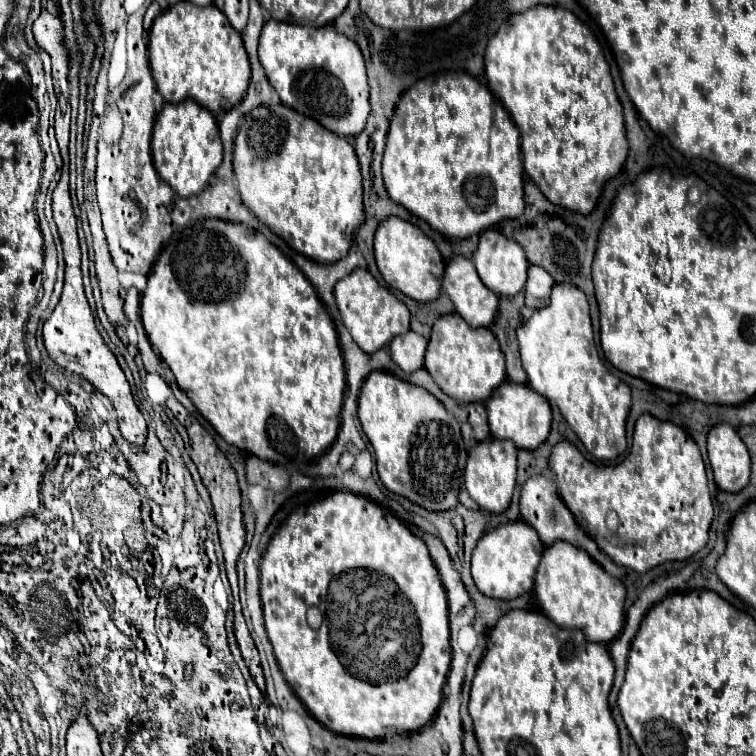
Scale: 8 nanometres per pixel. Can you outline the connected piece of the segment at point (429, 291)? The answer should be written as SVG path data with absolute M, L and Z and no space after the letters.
M386 218L384 226L376 230L374 254L376 254L376 264L382 278L392 288L400 290L402 294L406 294L416 302L432 302L440 296L446 262L440 256L436 244L414 224L400 218Z

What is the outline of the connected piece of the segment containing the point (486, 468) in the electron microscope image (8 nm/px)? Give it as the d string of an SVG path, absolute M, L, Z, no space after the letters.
M488 438L472 448L464 470L464 486L472 496L472 500L482 510L500 514L510 506L512 492L516 486L516 452L518 448L510 440L500 440L500 438Z

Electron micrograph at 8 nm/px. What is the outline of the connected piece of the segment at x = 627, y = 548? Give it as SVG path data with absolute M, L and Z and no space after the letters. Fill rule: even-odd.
M642 414L636 422L636 432L634 432L634 444L632 444L632 450L628 454L628 458L618 464L618 466L596 466L592 462L588 462L574 444L570 442L560 442L554 446L552 450L552 456L550 456L550 468L554 470L556 474L556 482L558 482L558 492L562 496L562 500L566 502L566 506L572 510L572 514L576 516L576 522L578 526L588 532L596 542L598 546L620 566L626 566L626 568L632 568L636 572L648 572L652 568L656 568L658 564L664 564L664 562L672 562L672 560L686 560L690 558L692 554L696 554L698 550L702 550L706 544L708 544L708 532L710 532L710 524L712 524L712 518L714 518L714 508L712 508L712 498L710 498L710 492L708 492L708 484L706 484L706 470L704 470L704 460L702 460L702 454L696 446L696 442L680 428L676 426L674 422L662 422L662 420L656 420L654 416L650 414ZM614 510L618 514L618 530L616 532L610 532L608 526L606 526L606 516L608 512Z

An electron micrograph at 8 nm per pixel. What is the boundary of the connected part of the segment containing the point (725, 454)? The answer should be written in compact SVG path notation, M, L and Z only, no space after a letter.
M718 424L708 434L708 458L714 482L724 492L740 492L750 480L750 454L728 424Z

